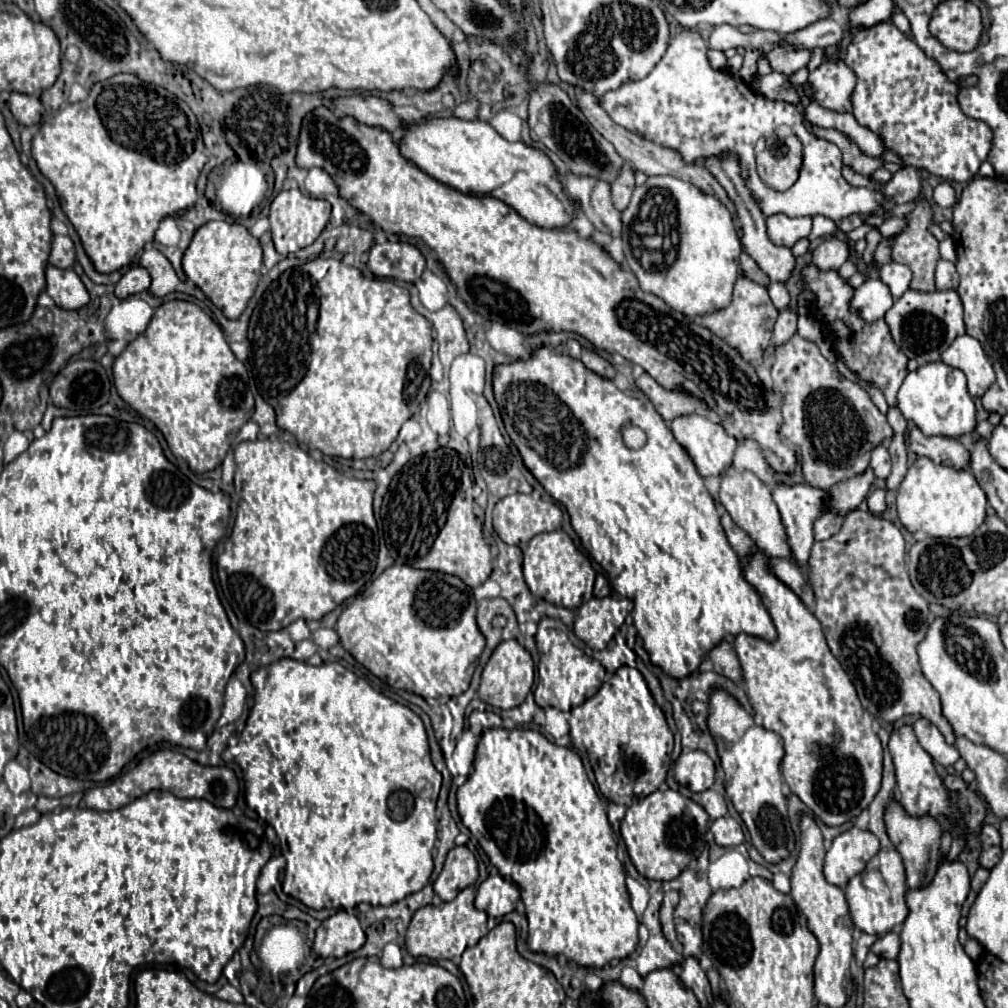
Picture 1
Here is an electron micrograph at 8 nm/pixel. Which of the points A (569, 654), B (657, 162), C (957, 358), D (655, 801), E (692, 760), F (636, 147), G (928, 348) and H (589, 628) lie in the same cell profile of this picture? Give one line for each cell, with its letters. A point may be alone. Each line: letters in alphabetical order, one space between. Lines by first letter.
A
B F
C
D
E
G
H

